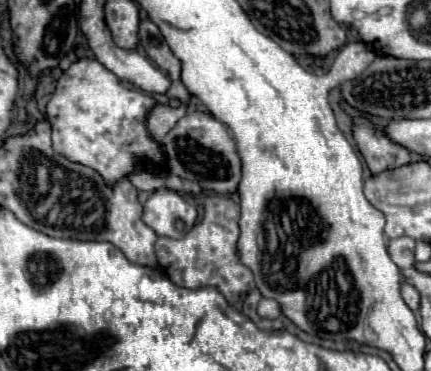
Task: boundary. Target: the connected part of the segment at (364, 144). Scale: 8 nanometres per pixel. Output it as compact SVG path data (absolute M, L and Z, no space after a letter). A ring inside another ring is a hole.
M363 118L353 122L353 138L355 138L355 142L359 142L359 152L363 154L365 162L373 174L377 174L385 168L395 168L395 166L411 162L409 150L393 144L387 136L377 134L373 130L373 126Z

